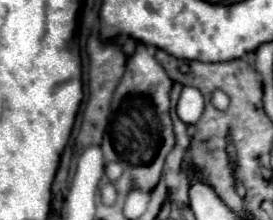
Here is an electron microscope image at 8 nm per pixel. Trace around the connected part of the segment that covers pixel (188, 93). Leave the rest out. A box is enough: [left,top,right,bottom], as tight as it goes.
[176,87,204,125]

